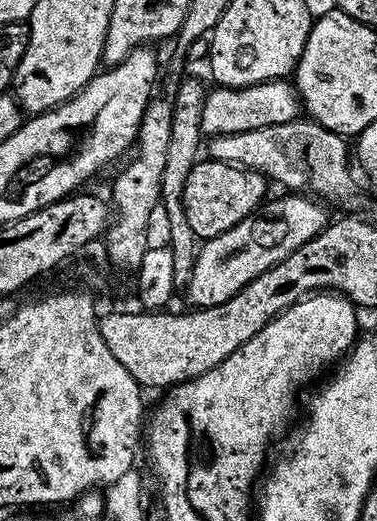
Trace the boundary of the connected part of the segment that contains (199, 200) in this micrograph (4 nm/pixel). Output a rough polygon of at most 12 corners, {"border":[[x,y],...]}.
{"border":[[209,157],[184,181],[184,214],[205,241],[267,198],[259,171]]}

